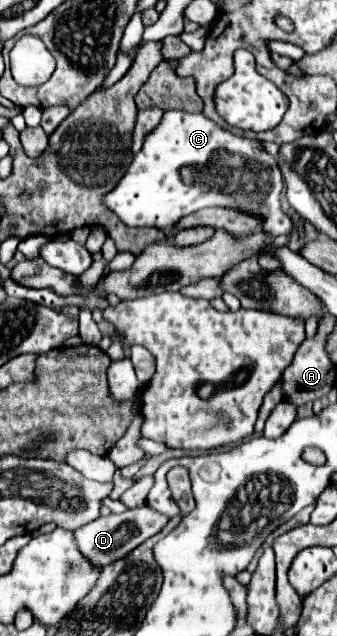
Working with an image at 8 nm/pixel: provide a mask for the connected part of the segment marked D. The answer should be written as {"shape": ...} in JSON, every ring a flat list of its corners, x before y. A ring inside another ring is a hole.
{"shape":[[142,506,142,508,134,508,134,510,126,510,122,514,110,514,110,516,100,516,98,520,92,520,90,524,84,524,84,528,76,530,76,542,82,550,82,554,92,560,94,566,104,568,106,564,124,558,128,552,132,552,138,544,142,544,144,540,148,540,150,536,158,534,166,524,168,524,168,516]]}

